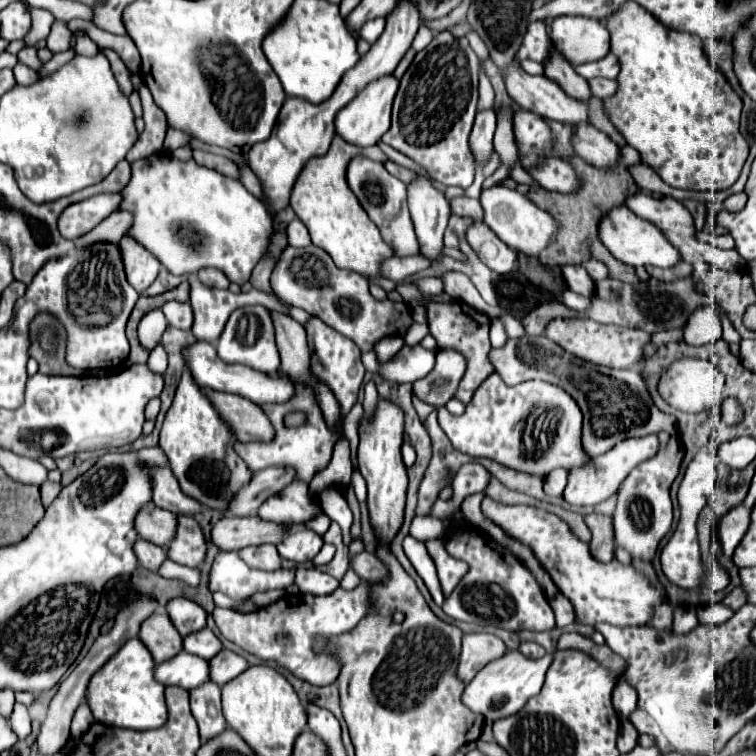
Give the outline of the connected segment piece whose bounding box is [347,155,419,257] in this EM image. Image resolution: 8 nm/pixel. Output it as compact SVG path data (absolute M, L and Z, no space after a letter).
M357 155L349 161L347 183L349 183L349 189L357 195L359 203L363 205L367 215L371 217L371 221L381 229L383 239L393 247L397 257L407 257L407 255L419 253L417 237L413 231L413 221L411 221L409 209L407 209L407 185L405 183L401 183L397 177L393 177L383 167L383 163L371 161L363 155Z

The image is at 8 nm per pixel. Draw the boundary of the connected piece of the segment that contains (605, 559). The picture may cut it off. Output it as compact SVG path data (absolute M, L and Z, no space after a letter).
M587 515L585 523L593 533L591 555L601 563L609 563L613 559L613 549L615 549L611 519L605 515Z

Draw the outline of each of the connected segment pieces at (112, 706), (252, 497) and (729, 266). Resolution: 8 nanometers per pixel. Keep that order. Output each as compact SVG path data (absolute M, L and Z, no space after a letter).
M129 639L113 659L107 661L105 669L99 669L89 681L87 703L93 711L95 721L125 729L157 729L167 721L165 685L153 677L155 661L149 649L139 639Z
M267 467L253 475L253 479L237 493L229 505L233 515L255 515L261 503L265 503L275 493L281 493L287 485L295 481L293 467Z
M637 193L637 195L629 197L625 205L627 205L635 215L639 215L639 217L643 217L643 219L647 219L647 221L651 221L651 223L655 223L655 225L657 225L657 227L667 235L667 239L669 239L669 241L673 241L673 245L681 251L681 255L683 255L683 259L685 259L687 263L705 261L705 263L709 263L713 269L721 269L721 271L735 271L735 269L743 269L745 261L743 261L743 257L741 257L735 249L723 251L723 249L717 249L715 245L705 243L705 241L699 241L699 239L695 237L693 217L691 217L691 213L689 213L689 211L679 203L679 201L675 201L675 199L671 199L671 197L655 199L655 197L651 197L651 195L647 195L647 193Z

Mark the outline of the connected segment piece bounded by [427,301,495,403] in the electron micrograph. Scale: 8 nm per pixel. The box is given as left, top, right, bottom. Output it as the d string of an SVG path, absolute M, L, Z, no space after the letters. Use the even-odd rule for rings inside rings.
M461 301L431 303L427 307L427 315L429 315L429 331L437 339L439 349L455 349L467 359L467 371L459 383L455 397L461 399L463 403L469 403L473 393L477 391L477 387L495 371L493 363L489 361L489 351L491 351L489 325L491 325L491 319L487 315L475 311L473 307L461 303Z

